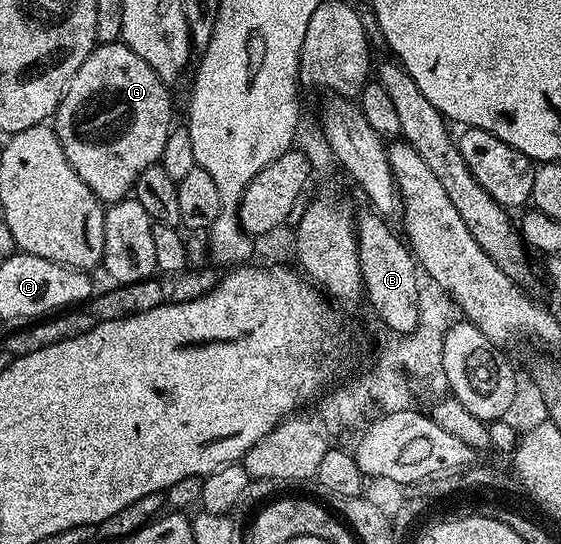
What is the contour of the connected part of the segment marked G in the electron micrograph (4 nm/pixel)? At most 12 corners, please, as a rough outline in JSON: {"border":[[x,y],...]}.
{"border":[[98,44],[51,127],[102,205],[160,161],[174,123],[159,74]]}

